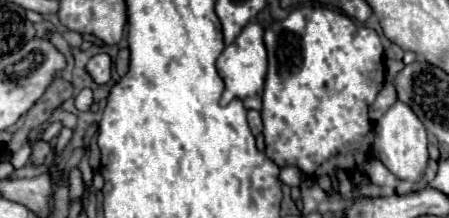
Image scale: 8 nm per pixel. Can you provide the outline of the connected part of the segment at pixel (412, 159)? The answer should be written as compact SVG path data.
M396 101L386 113L384 119L376 121L376 139L372 145L374 157L378 157L398 179L402 181L412 181L418 183L426 175L428 167L428 137L426 137L426 127L424 123L414 115L414 111L402 103Z

